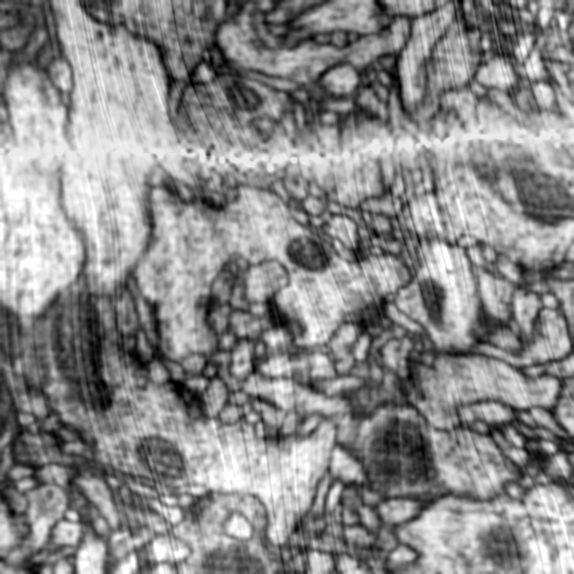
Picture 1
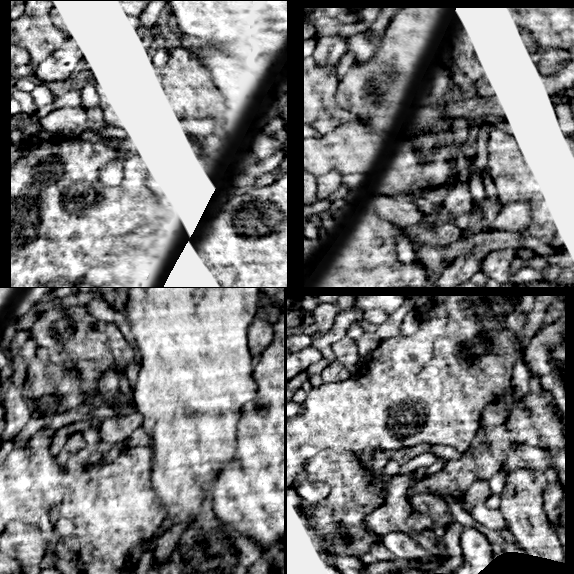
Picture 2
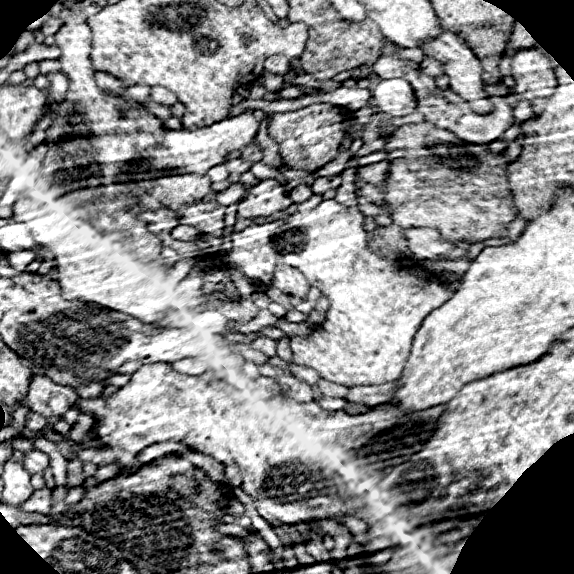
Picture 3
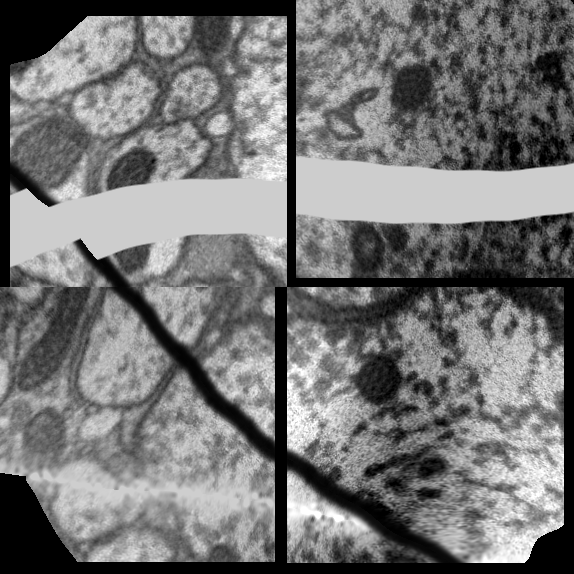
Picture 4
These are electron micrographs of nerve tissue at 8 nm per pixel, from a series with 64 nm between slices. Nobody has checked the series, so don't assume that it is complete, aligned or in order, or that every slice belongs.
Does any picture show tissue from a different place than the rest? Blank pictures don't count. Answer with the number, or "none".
4

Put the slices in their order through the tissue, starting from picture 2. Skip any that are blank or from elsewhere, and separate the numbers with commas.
2, 1, 3

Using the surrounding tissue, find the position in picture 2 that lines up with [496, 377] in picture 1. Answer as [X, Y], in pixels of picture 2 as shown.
[364, 145]

